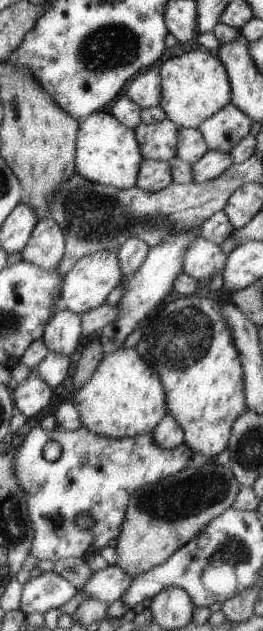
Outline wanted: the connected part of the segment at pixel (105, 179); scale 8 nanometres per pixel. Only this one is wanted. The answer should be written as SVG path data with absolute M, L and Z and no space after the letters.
M97 111L81 120L76 140L75 171L84 179L114 189L130 189L145 160L134 129L127 128L111 113Z

